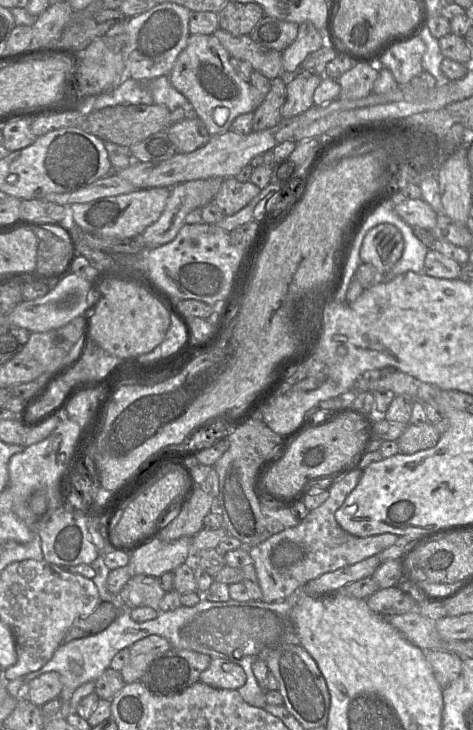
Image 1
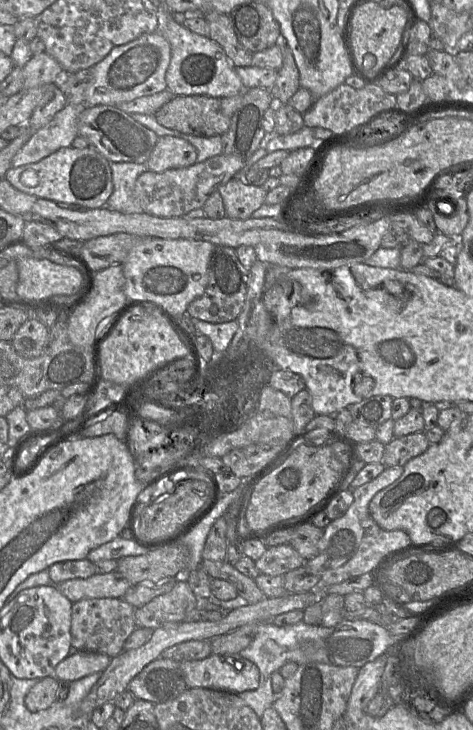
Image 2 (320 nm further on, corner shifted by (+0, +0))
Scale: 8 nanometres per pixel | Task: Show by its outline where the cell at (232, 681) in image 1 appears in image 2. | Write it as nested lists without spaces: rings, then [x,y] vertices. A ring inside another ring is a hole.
[[[211,654],[201,660],[181,662],[188,689],[208,688],[243,693],[259,686],[259,669],[237,654]]]

